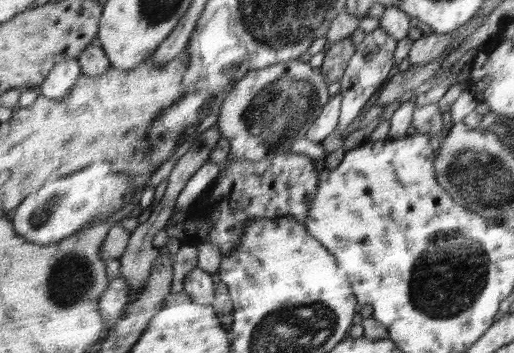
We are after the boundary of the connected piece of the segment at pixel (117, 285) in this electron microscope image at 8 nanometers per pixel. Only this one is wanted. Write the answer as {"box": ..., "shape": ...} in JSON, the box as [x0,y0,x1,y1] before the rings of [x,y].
{"box":[98,274,130,327],"shape":[[[118,274],[100,296],[98,311],[104,326],[113,327],[122,318],[123,311],[128,305],[128,294],[130,293],[126,279]]]}

